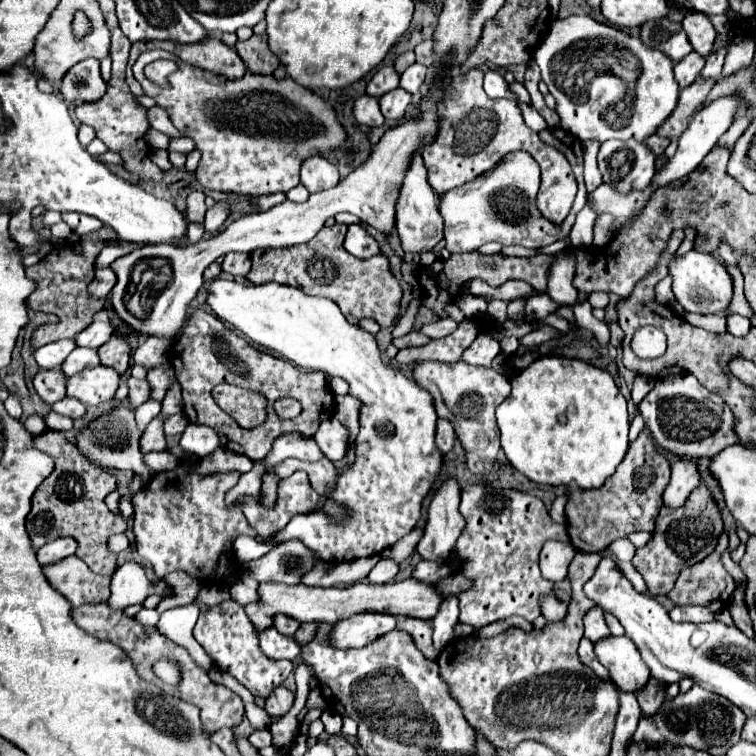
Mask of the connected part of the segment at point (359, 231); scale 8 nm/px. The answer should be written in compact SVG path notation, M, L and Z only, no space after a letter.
M350 225L348 227L344 247L346 247L348 253L352 253L358 259L368 259L368 257L374 257L374 255L380 253L378 243L374 241L374 237L370 237L366 233L366 229L360 227L360 225Z

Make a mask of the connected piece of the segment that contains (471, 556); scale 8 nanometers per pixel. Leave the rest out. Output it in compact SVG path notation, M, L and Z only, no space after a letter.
M470 485L461 492L459 510L466 521L456 549L450 557L450 567L476 577L468 593L460 593L460 621L476 629L520 615L534 623L540 617L538 597L554 587L538 569L538 555L548 539L568 543L564 525L554 523L538 497L516 489L494 489L488 485Z

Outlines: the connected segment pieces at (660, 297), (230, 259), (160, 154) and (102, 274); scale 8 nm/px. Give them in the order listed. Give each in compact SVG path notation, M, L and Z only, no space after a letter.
M668 275L660 281L655 287L655 300L659 304L667 304L675 299L672 291L672 278Z
M230 253L224 257L222 261L222 269L226 273L244 277L250 271L250 255L238 255L238 253Z
M152 151L152 161L162 169L162 171L170 171L172 169L172 163L168 161L168 151Z
M102 267L102 269L96 269L96 275L94 275L94 281L88 285L88 293L92 297L108 297L108 293L112 291L116 283L116 275L110 267Z

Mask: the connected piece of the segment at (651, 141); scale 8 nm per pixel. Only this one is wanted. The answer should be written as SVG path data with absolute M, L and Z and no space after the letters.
M652 135L652 137L648 137L646 145L648 145L656 155L662 155L664 149L670 145L670 139L662 139L660 135Z

